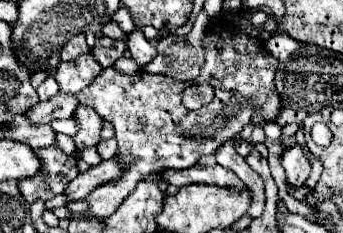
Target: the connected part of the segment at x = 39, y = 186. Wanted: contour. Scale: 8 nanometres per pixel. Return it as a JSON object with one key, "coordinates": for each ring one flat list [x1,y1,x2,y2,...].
{"coordinates":[[59,147,35,149,35,155,41,161,41,171,33,177,19,181,21,195,33,203,35,199,51,199,65,191,65,187,79,175,77,155,67,155]]}

